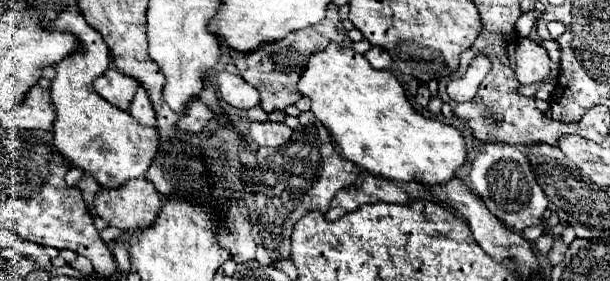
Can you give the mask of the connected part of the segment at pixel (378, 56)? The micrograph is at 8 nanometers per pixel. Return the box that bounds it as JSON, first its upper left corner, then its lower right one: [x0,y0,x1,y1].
[365,46,391,70]

